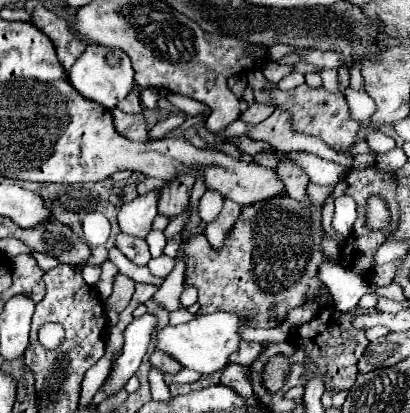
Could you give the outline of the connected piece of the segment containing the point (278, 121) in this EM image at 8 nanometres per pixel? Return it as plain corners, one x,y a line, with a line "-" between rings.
276,108
268,120
264,120
262,124
258,124
254,128
248,128
246,122
242,122
242,120
234,120
232,124
228,124
228,128
224,128
224,134
216,132
214,136
220,140
226,140
226,138
242,136
244,132
248,136
252,136
254,140
268,142
270,146
274,146
274,150
280,150
280,152
292,152
292,150
312,152
320,158
326,158
330,162
340,164
340,166
346,166
346,168
352,166
352,156
344,156
344,154
332,150
320,138
294,132
292,130
292,114
284,108

